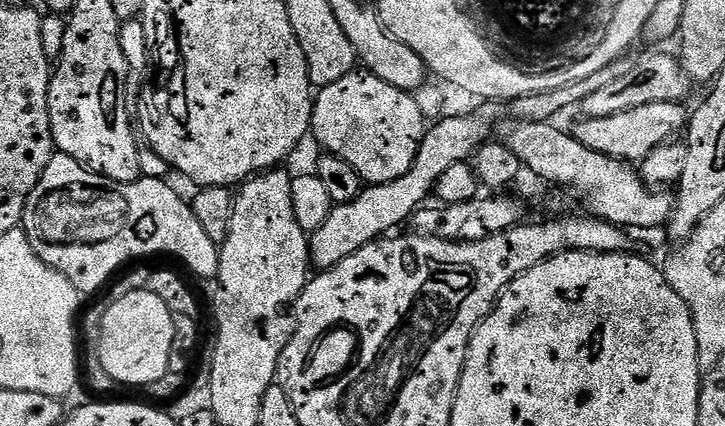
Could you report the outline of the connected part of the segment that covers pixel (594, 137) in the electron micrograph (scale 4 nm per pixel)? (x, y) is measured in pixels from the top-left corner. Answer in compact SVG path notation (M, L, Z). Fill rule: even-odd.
M671 100L670 102L650 102L646 106L638 106L634 110L622 110L622 114L610 114L610 118L590 118L589 120L577 119L574 135L582 146L594 150L598 154L613 156L616 160L639 162L660 144L667 144L673 138L685 131L690 119L689 109L684 109L683 103Z

